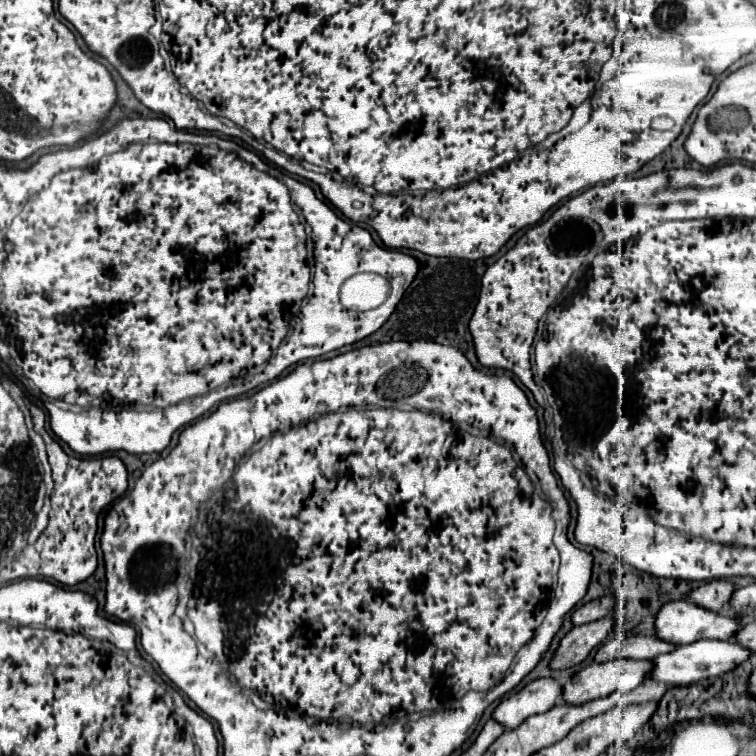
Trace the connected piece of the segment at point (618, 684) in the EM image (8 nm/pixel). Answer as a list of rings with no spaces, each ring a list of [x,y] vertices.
[[[614,660],[614,662],[606,662],[606,664],[590,664],[586,668],[582,668],[580,672],[576,672],[564,686],[562,686],[562,700],[566,704],[584,704],[596,698],[604,698],[608,696],[612,690],[616,688],[624,688],[624,690],[632,690],[636,688],[640,682],[644,682],[646,674],[652,670],[652,664],[648,660]]]

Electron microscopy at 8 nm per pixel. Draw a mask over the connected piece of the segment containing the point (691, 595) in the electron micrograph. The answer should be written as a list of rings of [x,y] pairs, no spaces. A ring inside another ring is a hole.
[[[712,580],[708,584],[702,584],[700,588],[688,592],[684,600],[690,600],[702,608],[708,608],[712,612],[720,612],[728,608],[728,600],[734,592],[734,584],[726,580]]]

